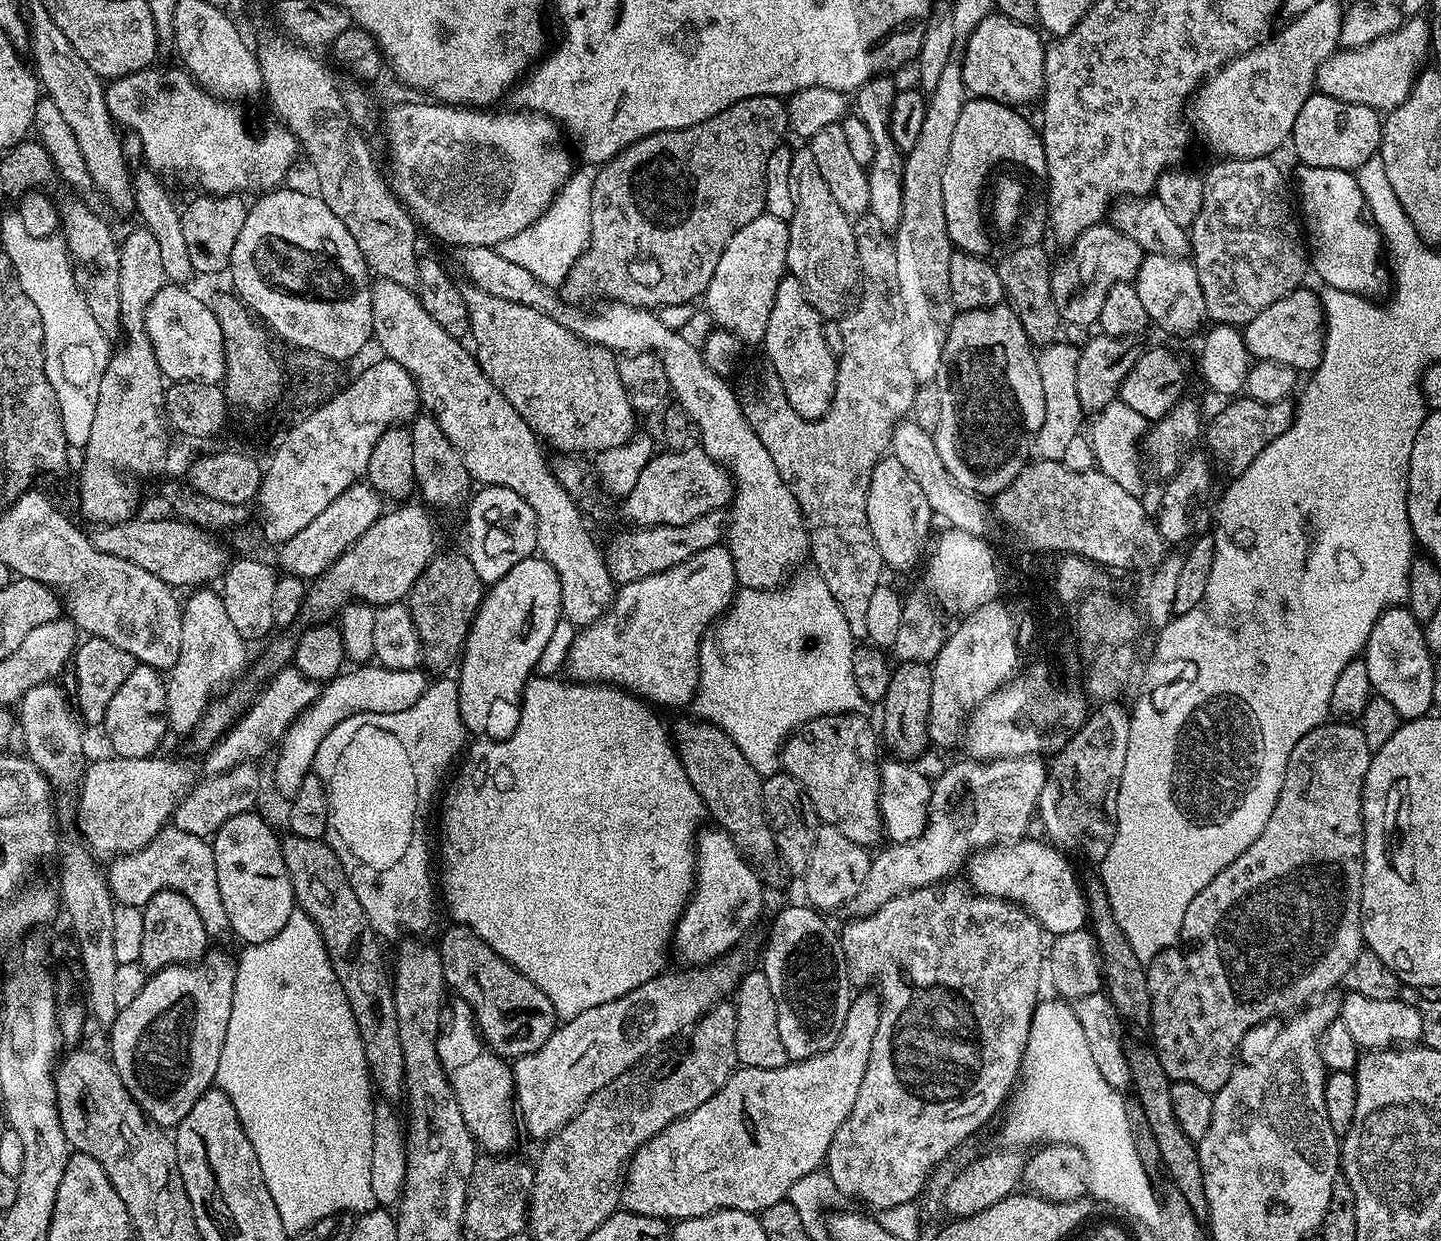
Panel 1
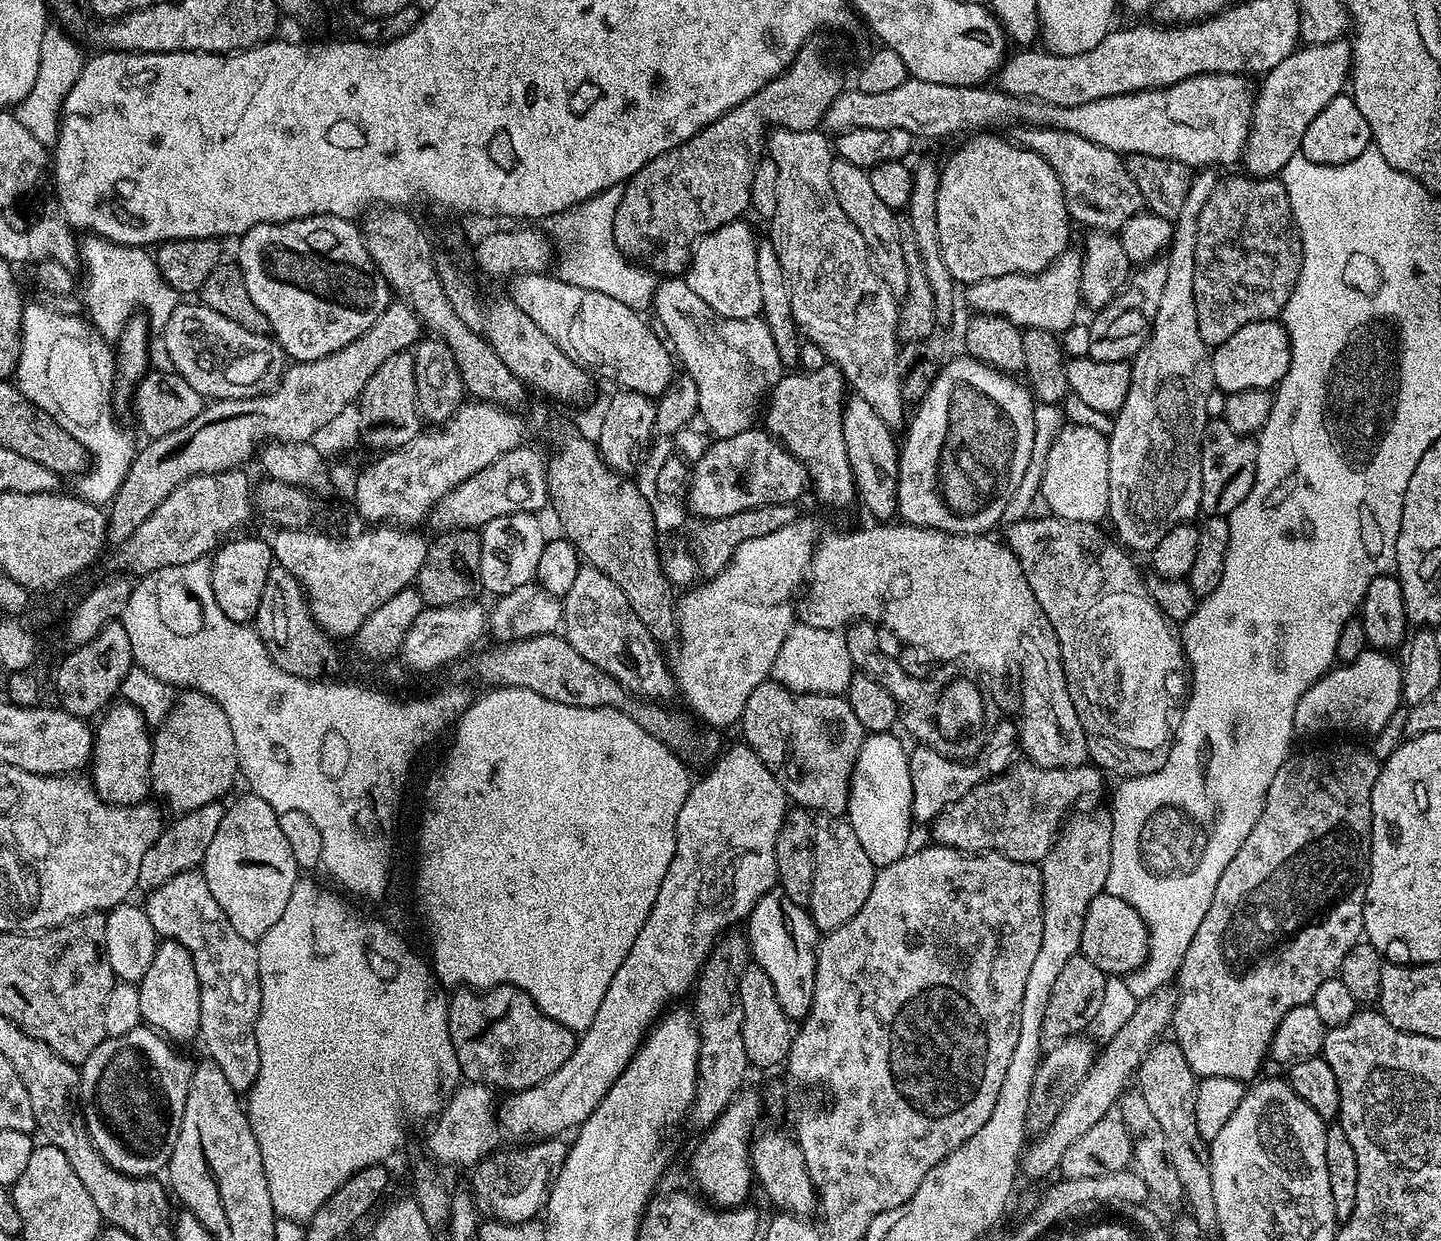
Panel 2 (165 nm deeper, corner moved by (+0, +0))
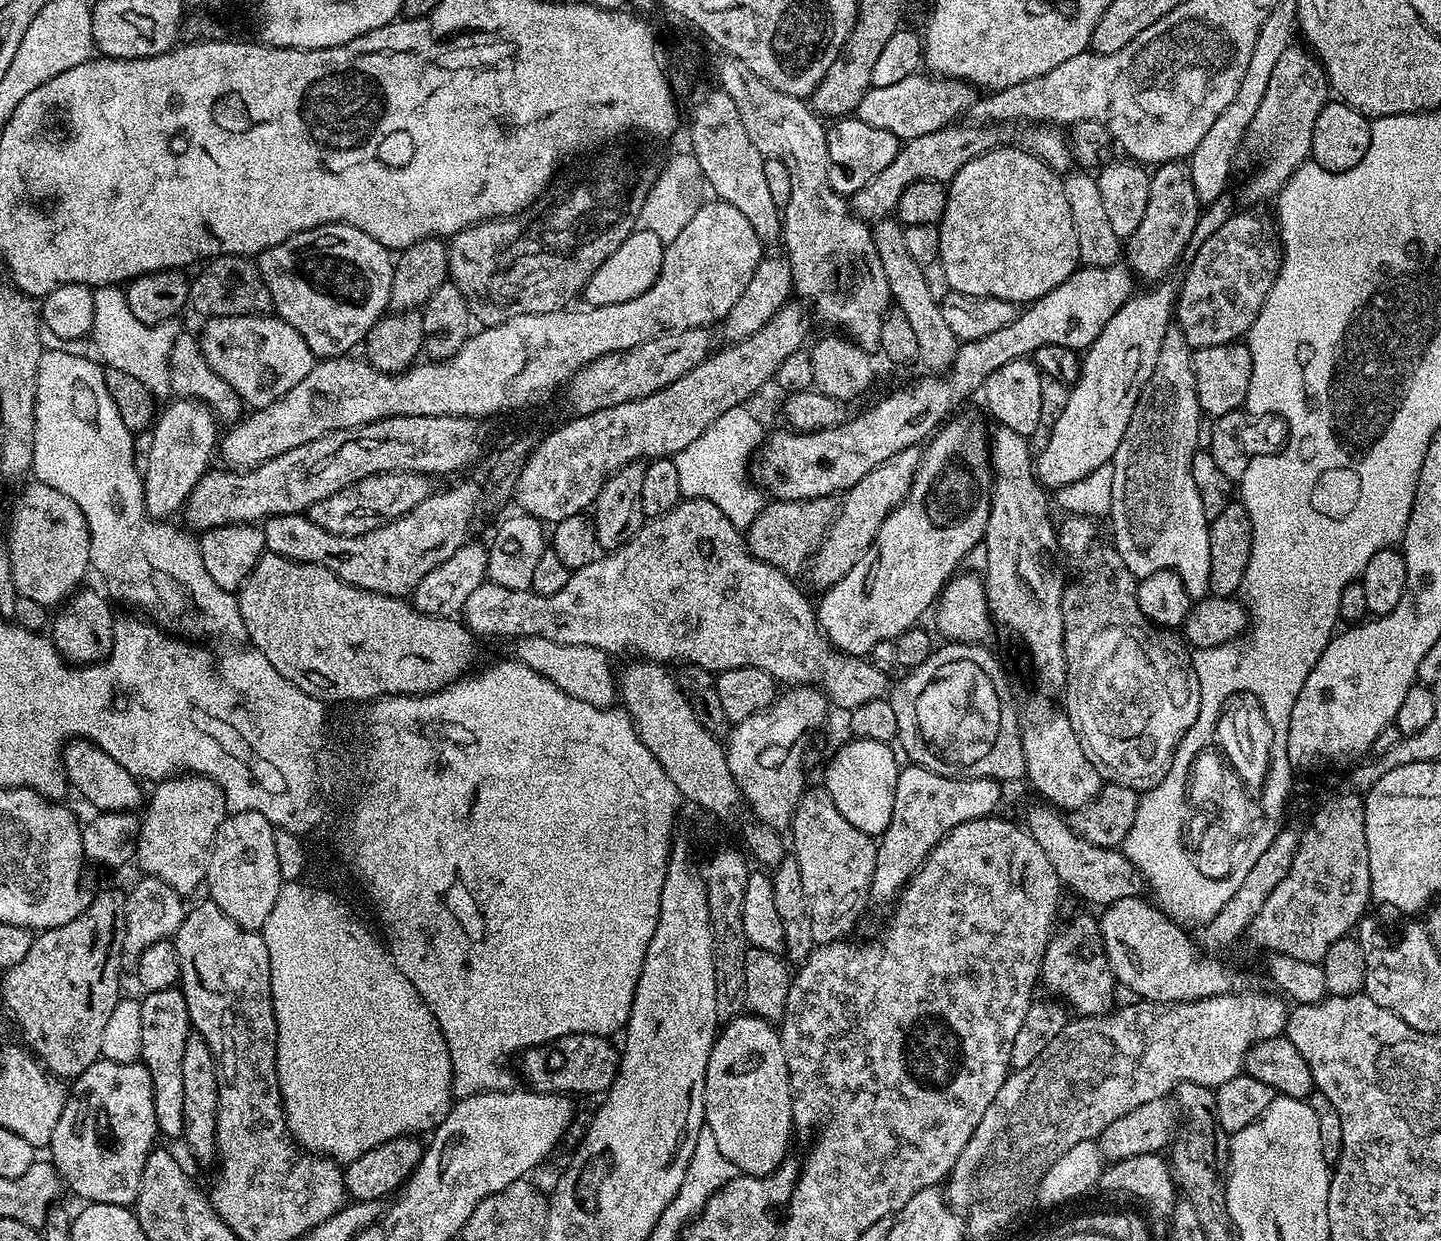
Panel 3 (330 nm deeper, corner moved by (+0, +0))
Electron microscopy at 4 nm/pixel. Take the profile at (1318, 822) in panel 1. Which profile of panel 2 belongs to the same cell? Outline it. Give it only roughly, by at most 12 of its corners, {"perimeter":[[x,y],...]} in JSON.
{"perimeter":[[1381,761],[1282,762],[1174,973],[1198,1078],[1255,1081],[1364,936]]}

